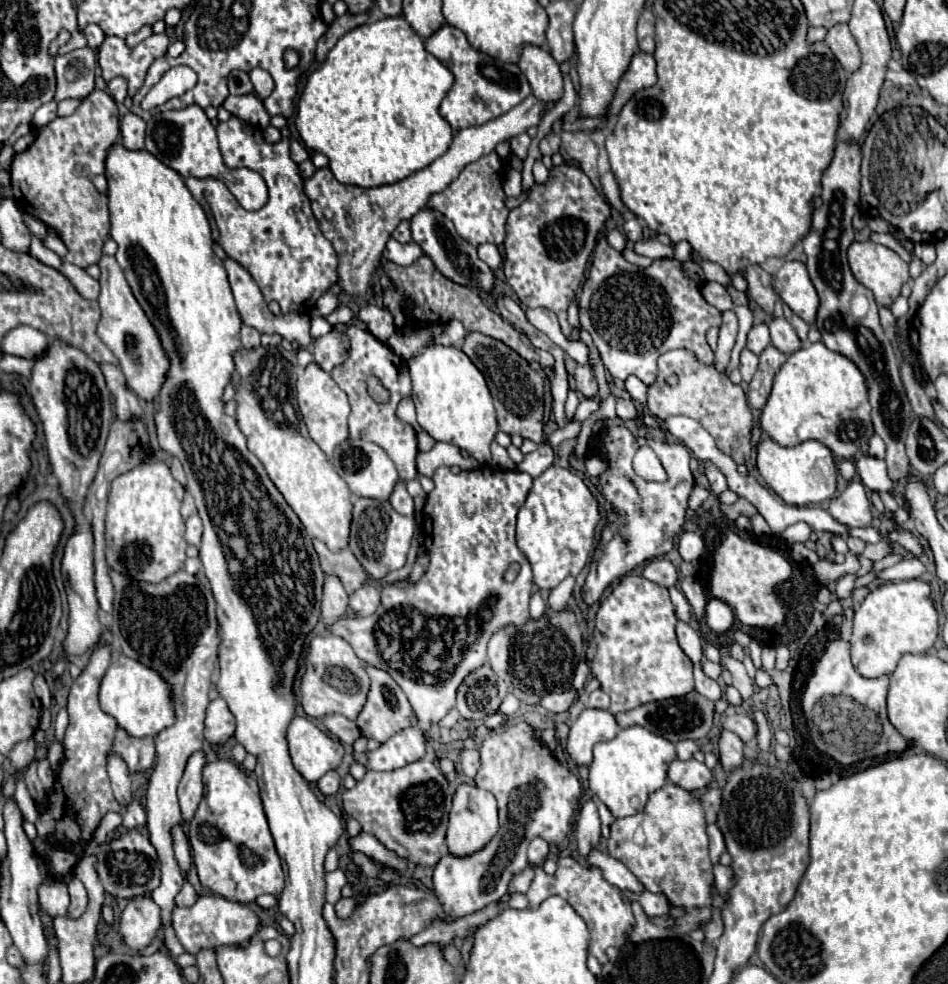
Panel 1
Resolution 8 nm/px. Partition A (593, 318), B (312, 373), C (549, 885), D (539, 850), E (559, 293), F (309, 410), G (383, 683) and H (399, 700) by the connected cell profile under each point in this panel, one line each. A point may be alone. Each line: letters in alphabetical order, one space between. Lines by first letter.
A
B F
C
D
E
G H

